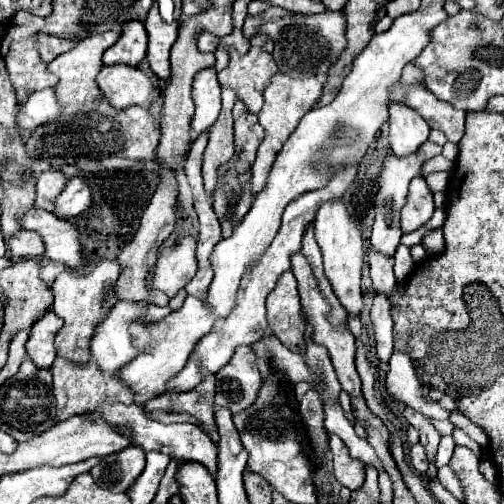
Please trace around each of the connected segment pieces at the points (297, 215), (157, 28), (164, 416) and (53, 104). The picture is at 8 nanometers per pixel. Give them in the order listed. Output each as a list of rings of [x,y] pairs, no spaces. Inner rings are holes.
[[[346,169],[346,173],[338,173],[338,177],[334,177],[334,181],[330,181],[330,185],[326,185],[326,189],[306,193],[306,197],[298,197],[298,201],[292,201],[286,207],[278,235],[274,237],[274,241],[270,243],[270,247],[262,255],[262,261],[258,261],[258,265],[254,265],[254,269],[250,269],[250,273],[246,273],[246,277],[242,279],[242,289],[238,291],[236,307],[230,311],[230,315],[226,319],[218,321],[218,329],[214,329],[214,333],[210,333],[210,337],[204,337],[202,341],[198,341],[186,367],[166,383],[164,391],[184,393],[184,391],[194,389],[204,379],[204,371],[212,373],[212,375],[218,373],[230,361],[230,357],[238,345],[250,345],[266,333],[266,327],[268,327],[266,307],[264,307],[266,297],[274,289],[278,277],[290,269],[290,253],[296,253],[300,249],[302,229],[306,229],[306,221],[314,219],[314,215],[318,211],[318,201],[326,201],[326,197],[340,197],[350,187],[354,177],[356,177],[356,169]]]
[[[158,3],[150,7],[144,27],[148,31],[148,63],[150,69],[164,81],[170,79],[170,49],[178,37],[178,21],[166,23],[158,13]]]
[[[148,413],[148,417],[154,417],[154,419],[158,419],[158,421],[174,421],[174,423],[178,423],[178,421],[188,421],[188,423],[196,423],[194,421],[194,417],[182,417],[182,413]]]
[[[44,89],[42,93],[32,93],[30,101],[22,107],[22,113],[18,113],[18,125],[22,129],[34,131],[40,125],[52,123],[60,117],[62,105],[56,101],[52,89]]]

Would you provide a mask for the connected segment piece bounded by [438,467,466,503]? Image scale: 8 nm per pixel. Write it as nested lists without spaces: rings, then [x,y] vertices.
[[[440,467],[438,469],[438,481],[442,483],[444,489],[448,489],[458,501],[466,503],[466,497],[464,497],[464,487],[462,487],[462,481],[458,479],[458,475],[450,469],[450,467]]]

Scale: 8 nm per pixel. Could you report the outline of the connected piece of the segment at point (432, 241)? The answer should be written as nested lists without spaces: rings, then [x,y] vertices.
[[[436,229],[436,231],[430,231],[424,239],[422,239],[422,245],[426,249],[428,255],[438,255],[442,249],[444,249],[444,237],[442,237],[442,229]]]

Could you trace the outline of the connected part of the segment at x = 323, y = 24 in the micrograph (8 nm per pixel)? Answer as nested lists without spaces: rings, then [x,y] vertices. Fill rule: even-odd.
[[[268,7],[260,13],[262,25],[258,27],[258,35],[268,35],[274,41],[274,59],[282,73],[290,73],[290,77],[310,77],[310,75],[326,75],[334,57],[342,53],[346,47],[344,37],[344,15],[340,11],[326,9],[316,15],[302,15],[294,11],[286,11],[282,7]]]

